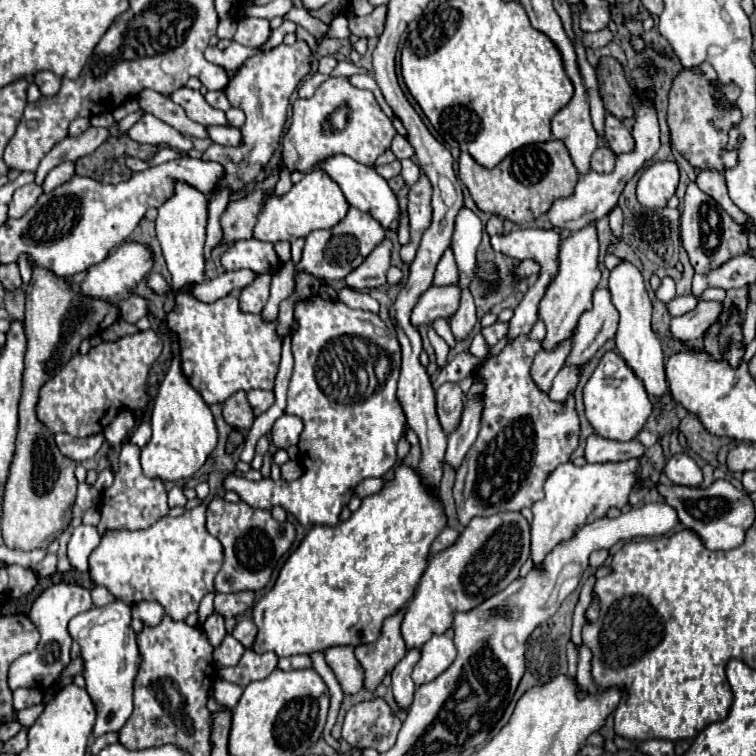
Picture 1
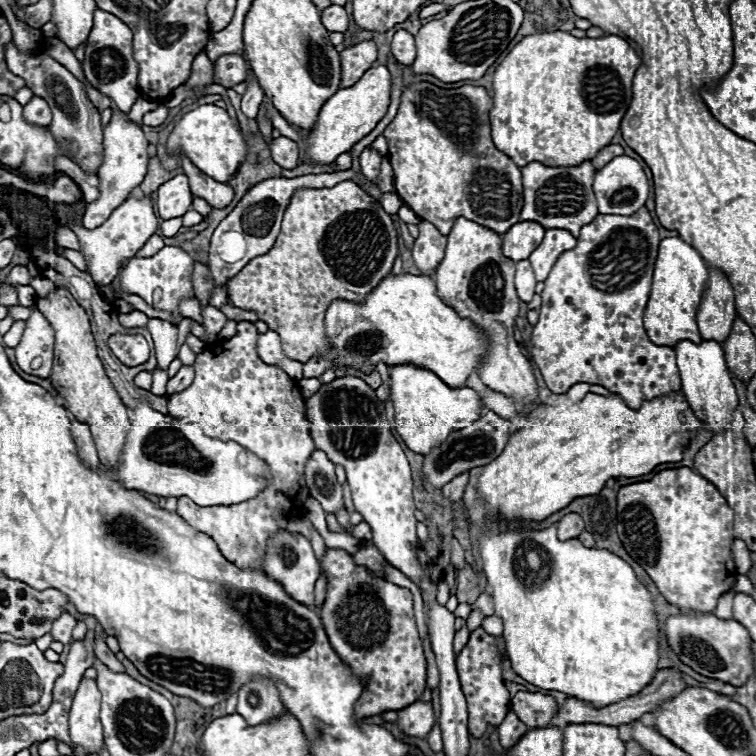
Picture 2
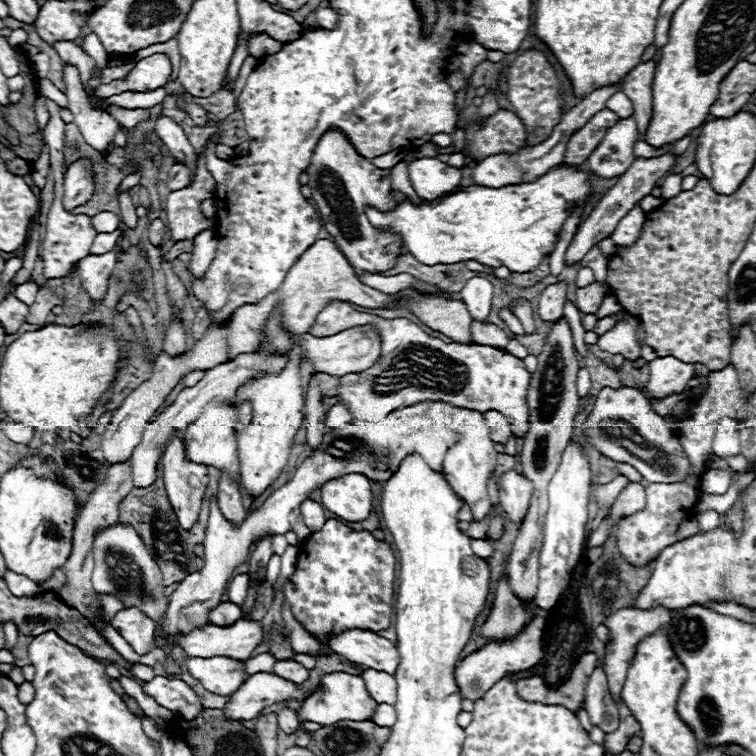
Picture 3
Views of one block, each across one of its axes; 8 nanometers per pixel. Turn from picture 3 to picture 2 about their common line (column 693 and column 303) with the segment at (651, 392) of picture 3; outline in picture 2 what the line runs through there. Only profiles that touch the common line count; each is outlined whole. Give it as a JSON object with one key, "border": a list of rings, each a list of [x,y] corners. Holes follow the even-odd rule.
{"border":[[[310,358],[304,364],[302,374],[304,374],[304,378],[320,378],[324,374],[324,370],[328,370],[328,368],[334,368],[328,360],[324,360],[324,358]]]}

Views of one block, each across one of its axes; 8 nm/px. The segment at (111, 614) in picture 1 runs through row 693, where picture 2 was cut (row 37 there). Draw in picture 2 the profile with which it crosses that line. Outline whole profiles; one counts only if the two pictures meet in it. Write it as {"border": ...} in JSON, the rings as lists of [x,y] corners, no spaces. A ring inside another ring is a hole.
{"border":[[[96,10],[94,12],[94,26],[86,40],[86,58],[82,62],[86,80],[104,96],[108,96],[118,110],[130,112],[134,102],[140,98],[138,92],[138,62],[132,54],[132,30],[116,16]],[[98,66],[106,68],[106,76],[98,78]]]}

